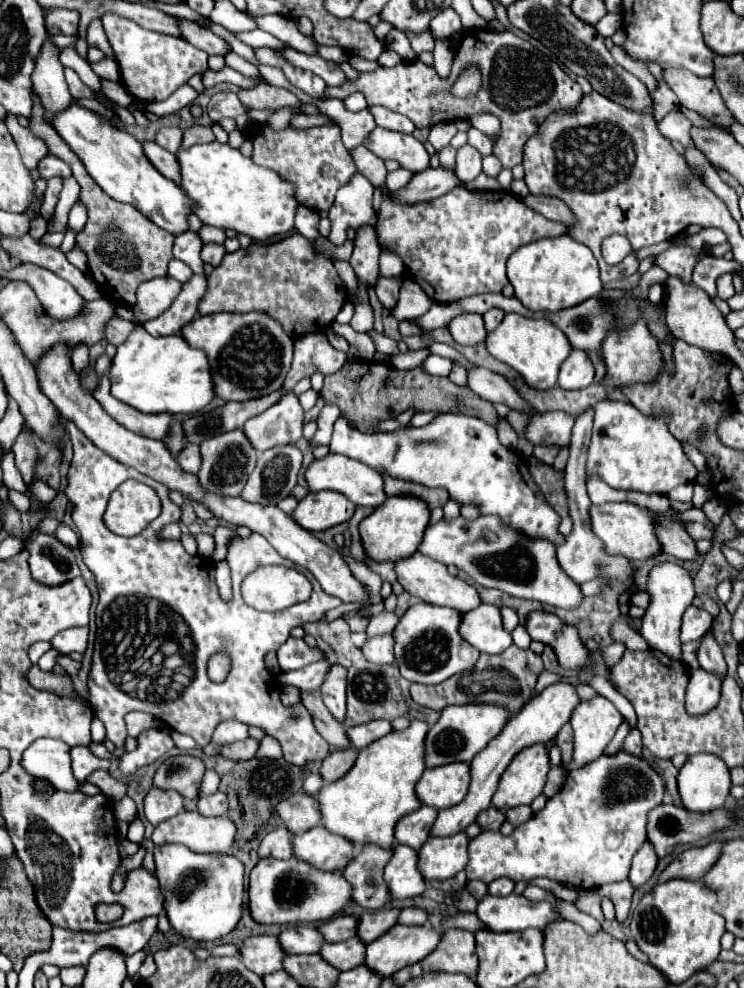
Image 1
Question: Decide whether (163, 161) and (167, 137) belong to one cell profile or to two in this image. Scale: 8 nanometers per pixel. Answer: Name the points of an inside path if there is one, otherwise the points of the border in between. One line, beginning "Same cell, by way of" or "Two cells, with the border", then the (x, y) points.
Two cells, with the border (155, 142), (158, 145), (160, 145), (160, 147), (166, 149), (166, 151), (177, 154)

